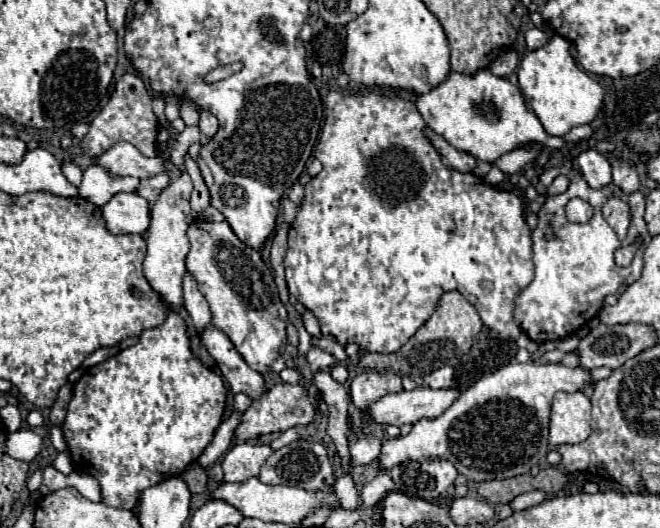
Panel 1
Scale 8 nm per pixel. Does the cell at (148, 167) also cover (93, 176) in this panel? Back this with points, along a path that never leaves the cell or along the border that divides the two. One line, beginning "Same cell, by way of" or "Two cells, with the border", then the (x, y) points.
Two cells, with the border (95, 164), (102, 166), (102, 169), (109, 171), (111, 174), (117, 176), (132, 176), (137, 177), (141, 180)

